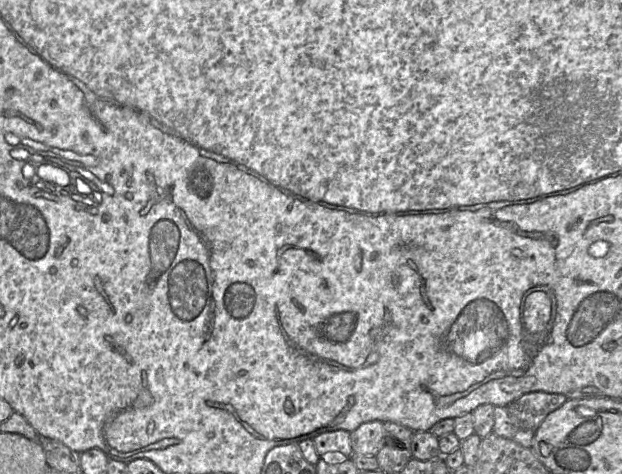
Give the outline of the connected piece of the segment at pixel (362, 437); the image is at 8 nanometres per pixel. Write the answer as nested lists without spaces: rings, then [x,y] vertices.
[[[378,420],[361,424],[350,432],[350,442],[353,453],[376,456],[388,437],[384,423]]]

